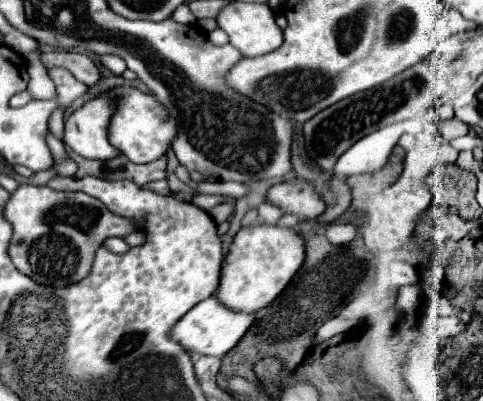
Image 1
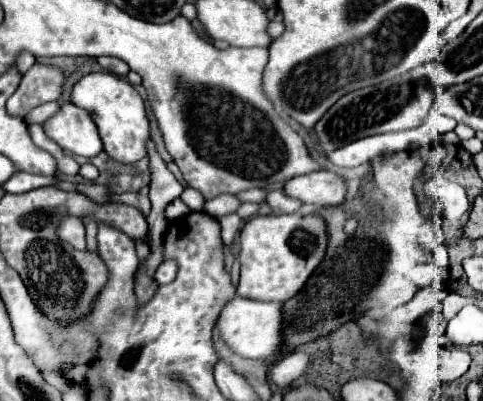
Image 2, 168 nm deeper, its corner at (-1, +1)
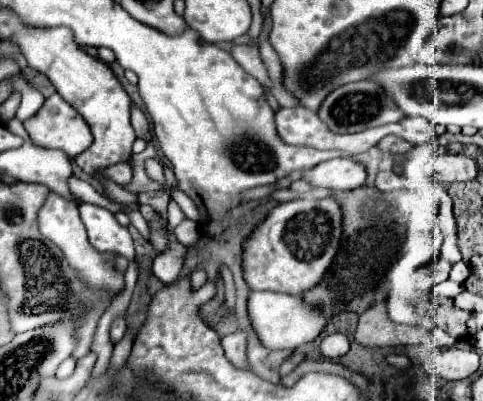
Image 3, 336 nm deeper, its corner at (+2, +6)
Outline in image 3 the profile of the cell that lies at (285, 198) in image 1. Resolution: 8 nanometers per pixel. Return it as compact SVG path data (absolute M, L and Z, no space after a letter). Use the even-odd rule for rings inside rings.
M334 158L322 162L302 176L312 188L328 188L328 190L354 190L364 184L366 170L362 164L350 158Z

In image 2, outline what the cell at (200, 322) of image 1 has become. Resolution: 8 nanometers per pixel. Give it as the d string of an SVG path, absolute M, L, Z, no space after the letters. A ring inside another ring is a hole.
M233 297L221 311L217 319L221 337L229 347L241 357L263 359L265 347L279 347L283 351L283 303L279 301L253 301L245 297Z

